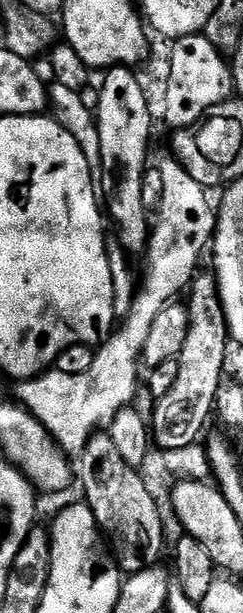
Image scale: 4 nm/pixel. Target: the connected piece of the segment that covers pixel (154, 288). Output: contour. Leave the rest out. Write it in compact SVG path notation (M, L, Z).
M168 158L159 162L157 166L161 172L163 192L160 202L156 206L148 235L148 245L145 251L145 280L141 280L135 298L132 302L128 316L121 322L121 325L112 331L110 336L97 349L88 371L79 373L65 373L60 370L50 369L44 371L34 378L24 379L18 386L18 401L29 410L46 427L55 439L58 446L69 456L78 456L83 453L85 444L101 424L110 425L113 416L118 411L134 403L134 399L141 388L139 383L139 366L144 352L145 344L149 340L150 329L157 320L161 310L168 302L174 301L179 293L182 295L191 285L192 279L197 273L195 267L204 252L210 247L214 239L215 226L218 222L214 205L209 204L206 187L197 183L193 176L184 169L174 158Z

